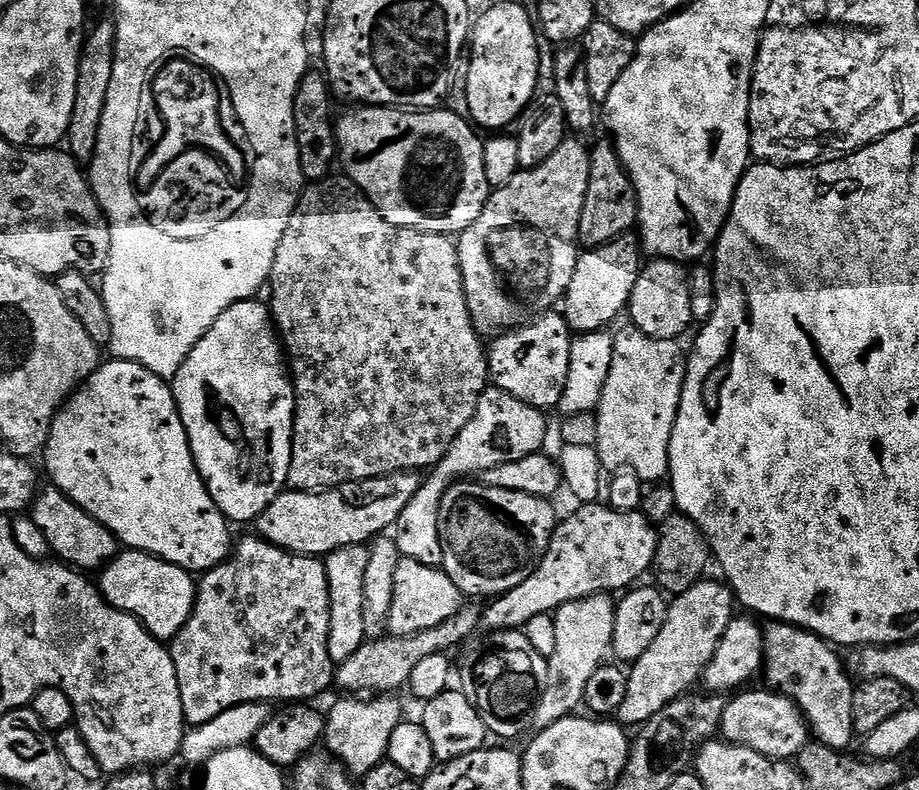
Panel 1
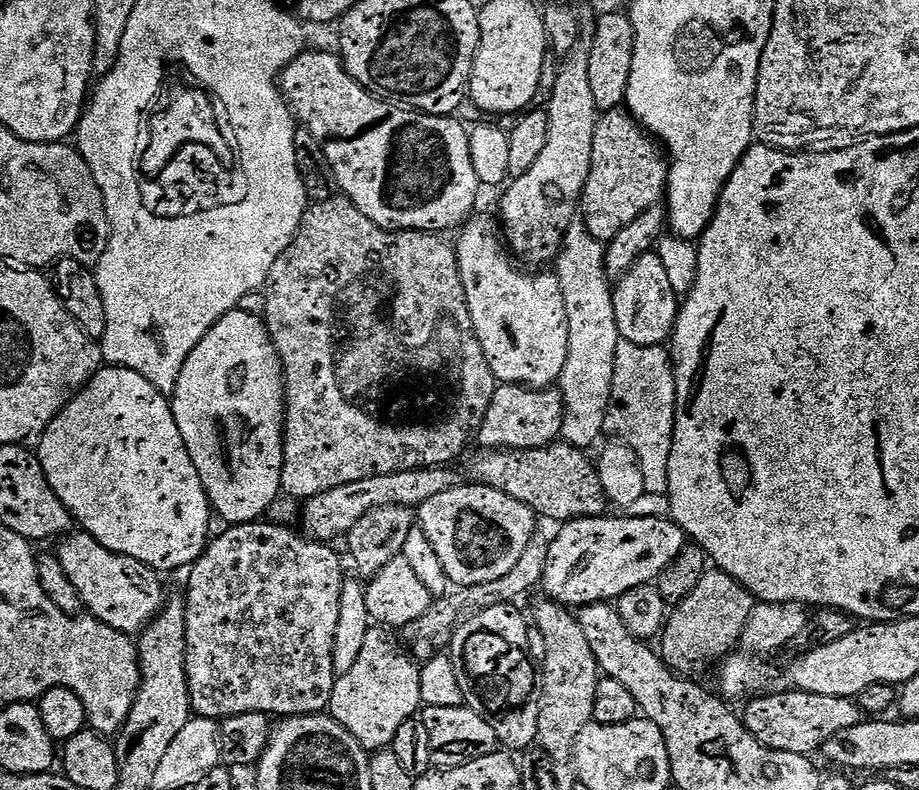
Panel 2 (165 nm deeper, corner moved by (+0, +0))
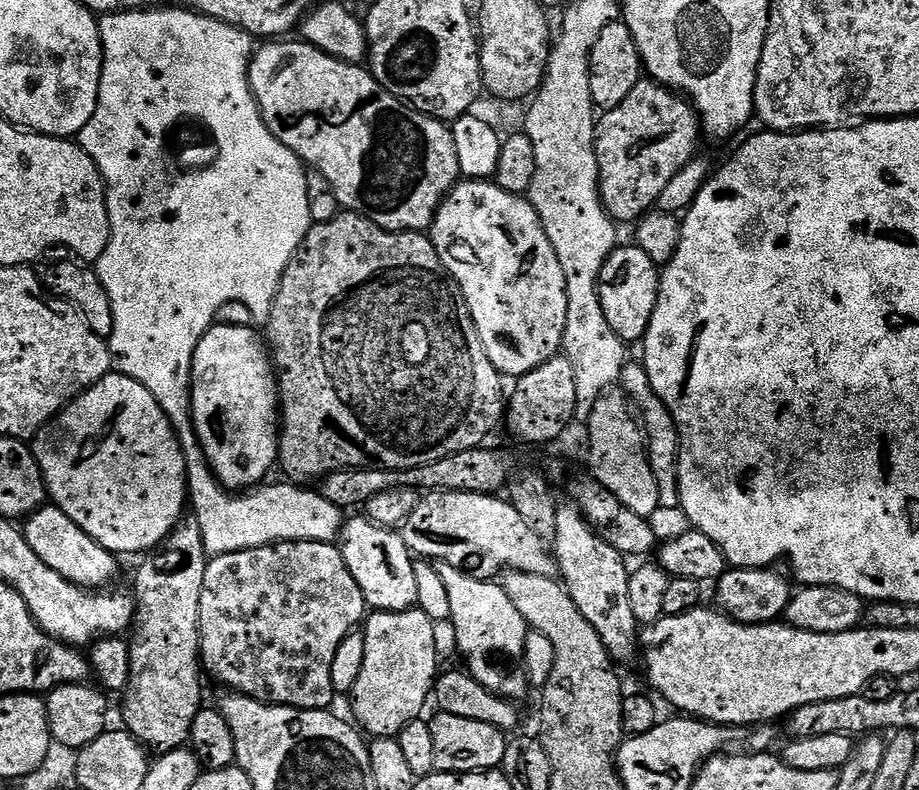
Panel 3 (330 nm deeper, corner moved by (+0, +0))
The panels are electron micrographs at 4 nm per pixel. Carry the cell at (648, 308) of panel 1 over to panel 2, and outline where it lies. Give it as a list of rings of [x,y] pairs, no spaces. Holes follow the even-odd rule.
[[[655,251],[642,254],[626,270],[626,274],[615,281],[612,289],[614,302],[614,322],[618,322],[621,340],[634,342],[634,346],[664,346],[671,341],[676,328],[676,315],[680,313],[681,301],[674,294]]]

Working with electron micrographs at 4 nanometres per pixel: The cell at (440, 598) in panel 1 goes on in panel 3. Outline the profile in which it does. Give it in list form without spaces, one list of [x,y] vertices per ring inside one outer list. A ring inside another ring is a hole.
[[[360,514],[353,520],[343,521],[338,537],[338,547],[350,574],[354,574],[354,582],[358,582],[364,595],[365,605],[369,609],[378,612],[401,612],[407,608],[417,607],[418,581],[414,578],[414,556],[409,552],[404,537],[399,531],[383,524],[376,524],[368,519],[367,515]]]

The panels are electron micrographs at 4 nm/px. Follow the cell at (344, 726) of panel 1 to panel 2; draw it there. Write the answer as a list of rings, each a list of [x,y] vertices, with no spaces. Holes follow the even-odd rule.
[[[383,626],[369,627],[366,642],[362,642],[362,651],[358,653],[358,662],[337,675],[327,707],[332,719],[354,734],[369,754],[391,746],[402,722],[413,719],[422,708],[420,664],[405,651],[401,641],[392,636],[395,635]]]

